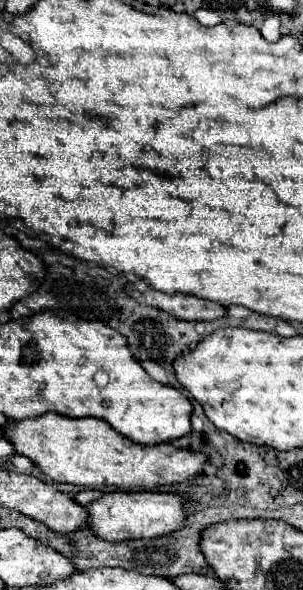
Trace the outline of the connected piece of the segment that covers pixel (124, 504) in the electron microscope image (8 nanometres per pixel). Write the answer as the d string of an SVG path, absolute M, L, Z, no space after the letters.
M108 492L94 500L86 508L86 526L94 536L106 542L122 542L122 540L138 540L138 538L158 538L164 536L184 522L184 498L178 494L164 492Z

